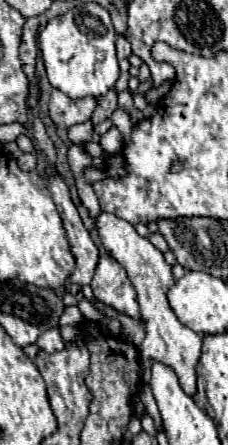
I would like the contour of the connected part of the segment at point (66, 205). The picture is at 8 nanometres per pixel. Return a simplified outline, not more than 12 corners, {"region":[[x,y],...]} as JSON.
{"region":[[60,176],[50,178],[54,204],[76,260],[74,284],[90,284],[98,248]]}

